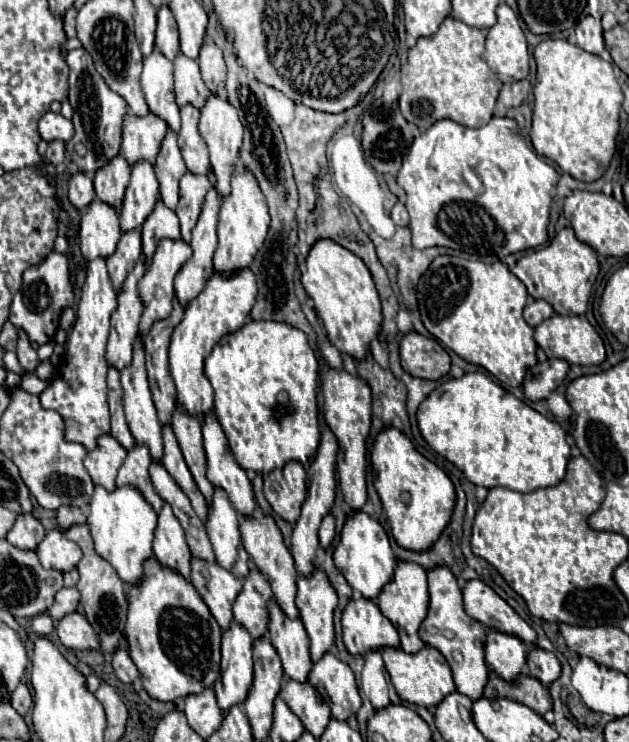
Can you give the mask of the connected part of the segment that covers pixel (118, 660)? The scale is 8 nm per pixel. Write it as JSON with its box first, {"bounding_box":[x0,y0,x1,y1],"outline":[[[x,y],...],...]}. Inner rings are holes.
{"bounding_box":[112,645,140,683],"outline":[[[120,645],[114,651],[114,655],[112,655],[112,667],[114,667],[114,673],[118,675],[118,679],[124,681],[124,683],[132,683],[136,677],[140,677],[138,669],[132,663],[132,659],[130,659],[130,655],[128,655],[128,651],[126,651],[124,645]]]}

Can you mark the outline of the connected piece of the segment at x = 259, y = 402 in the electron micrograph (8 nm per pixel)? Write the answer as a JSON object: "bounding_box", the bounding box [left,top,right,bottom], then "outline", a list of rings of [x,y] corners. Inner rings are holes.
{"bounding_box":[206,321,320,475],"outline":[[[248,321],[242,329],[222,337],[212,349],[206,359],[206,377],[214,387],[214,413],[242,469],[266,475],[274,469],[282,469],[288,461],[300,461],[308,471],[320,443],[320,427],[316,403],[318,361],[308,345],[306,333],[278,321]]]}

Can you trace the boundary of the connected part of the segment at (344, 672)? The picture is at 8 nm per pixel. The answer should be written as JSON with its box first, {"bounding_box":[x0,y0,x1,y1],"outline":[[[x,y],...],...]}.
{"bounding_box":[308,651,362,721],"outline":[[[330,651],[312,663],[308,681],[330,701],[332,717],[336,719],[346,721],[362,705],[352,669]]]}

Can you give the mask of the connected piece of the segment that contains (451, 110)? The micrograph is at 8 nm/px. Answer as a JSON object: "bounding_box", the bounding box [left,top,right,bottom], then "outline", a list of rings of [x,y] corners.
{"bounding_box":[401,17,502,131],"outline":[[[446,17],[436,35],[420,37],[418,43],[408,51],[408,63],[401,66],[401,83],[404,87],[402,101],[410,103],[408,121],[418,125],[420,131],[426,131],[434,121],[440,119],[452,119],[464,127],[482,127],[492,119],[502,83],[484,61],[484,39],[486,31],[470,27],[458,19]]]}

